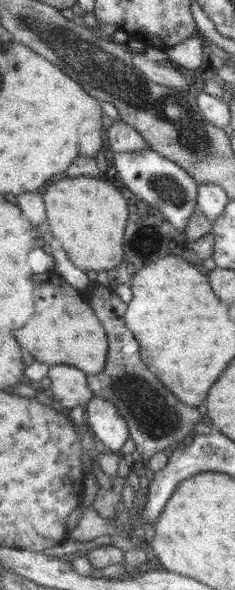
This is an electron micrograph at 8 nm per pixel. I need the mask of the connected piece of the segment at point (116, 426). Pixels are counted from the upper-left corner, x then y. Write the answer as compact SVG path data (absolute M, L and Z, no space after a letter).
M93 396L86 405L87 421L94 431L96 440L106 451L118 453L130 438L125 419L112 402L101 396Z

